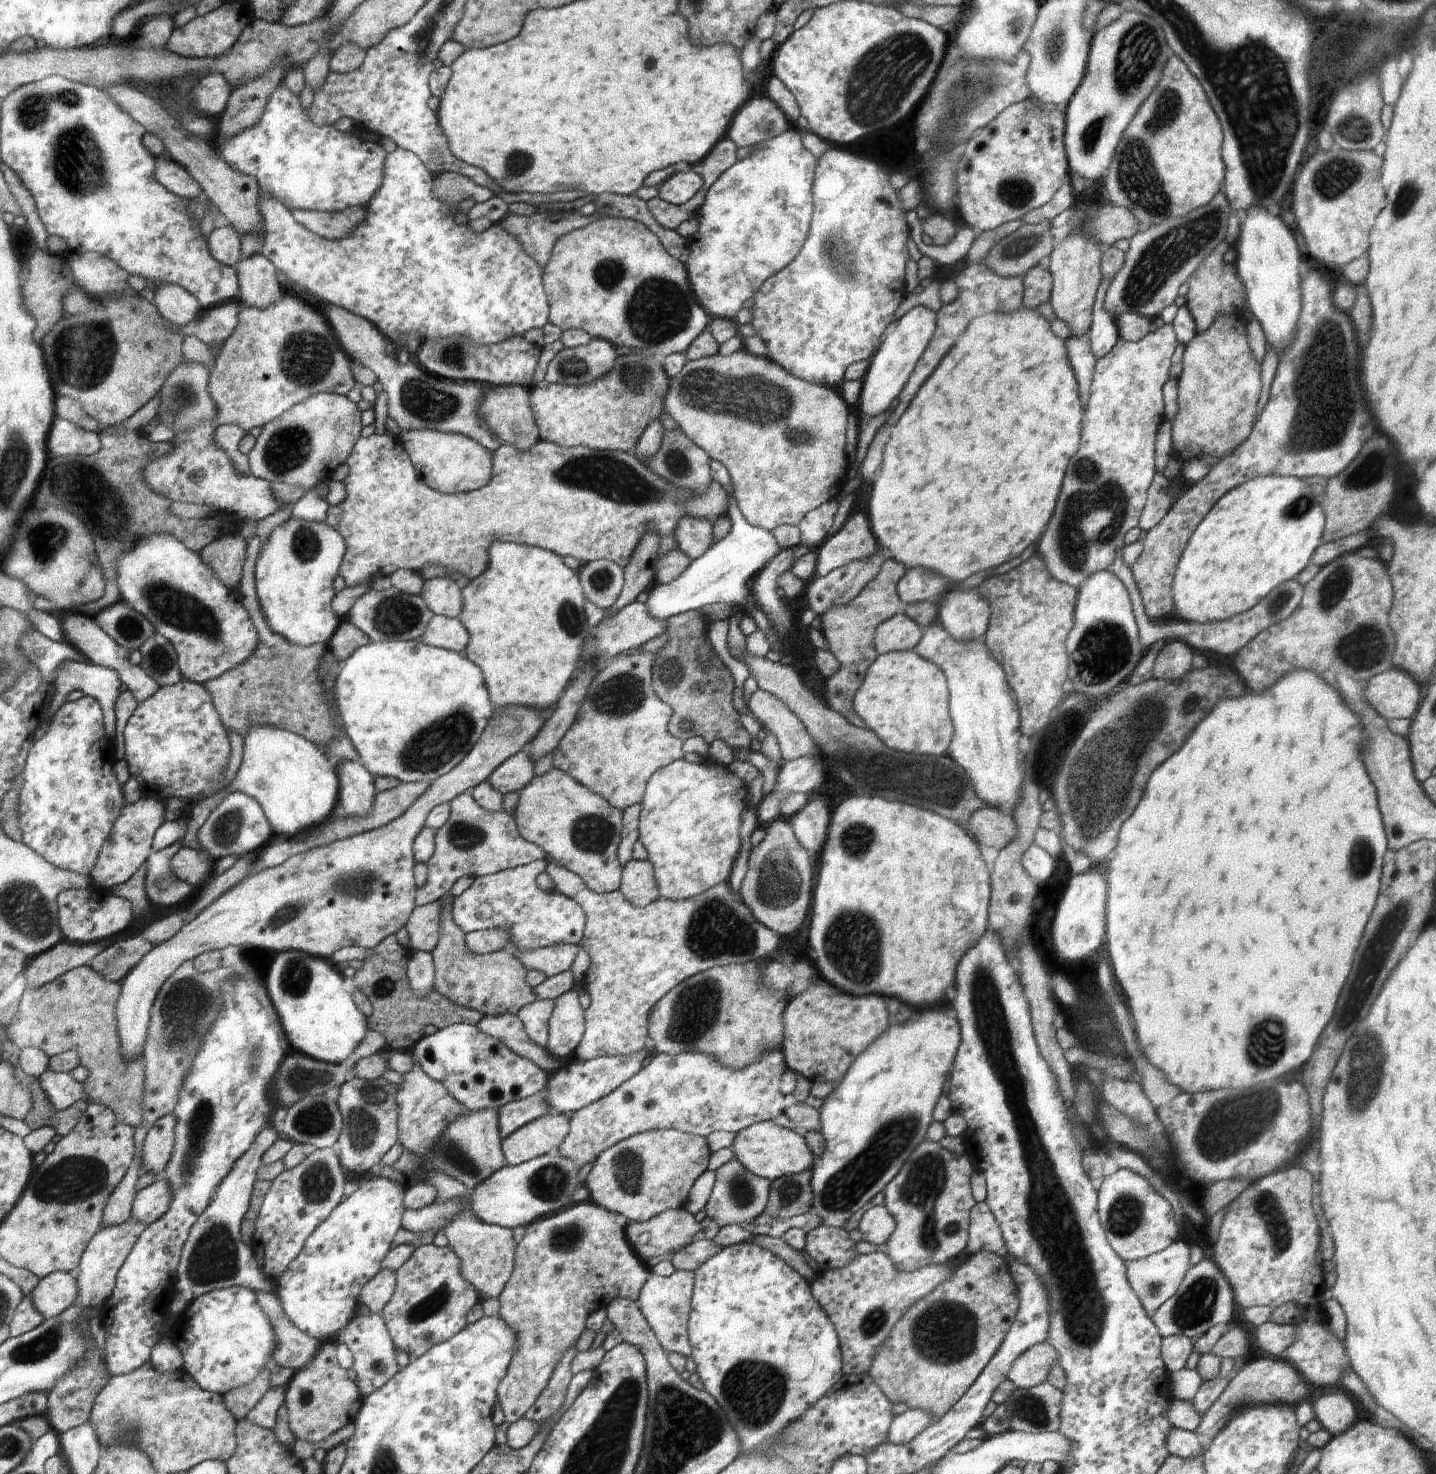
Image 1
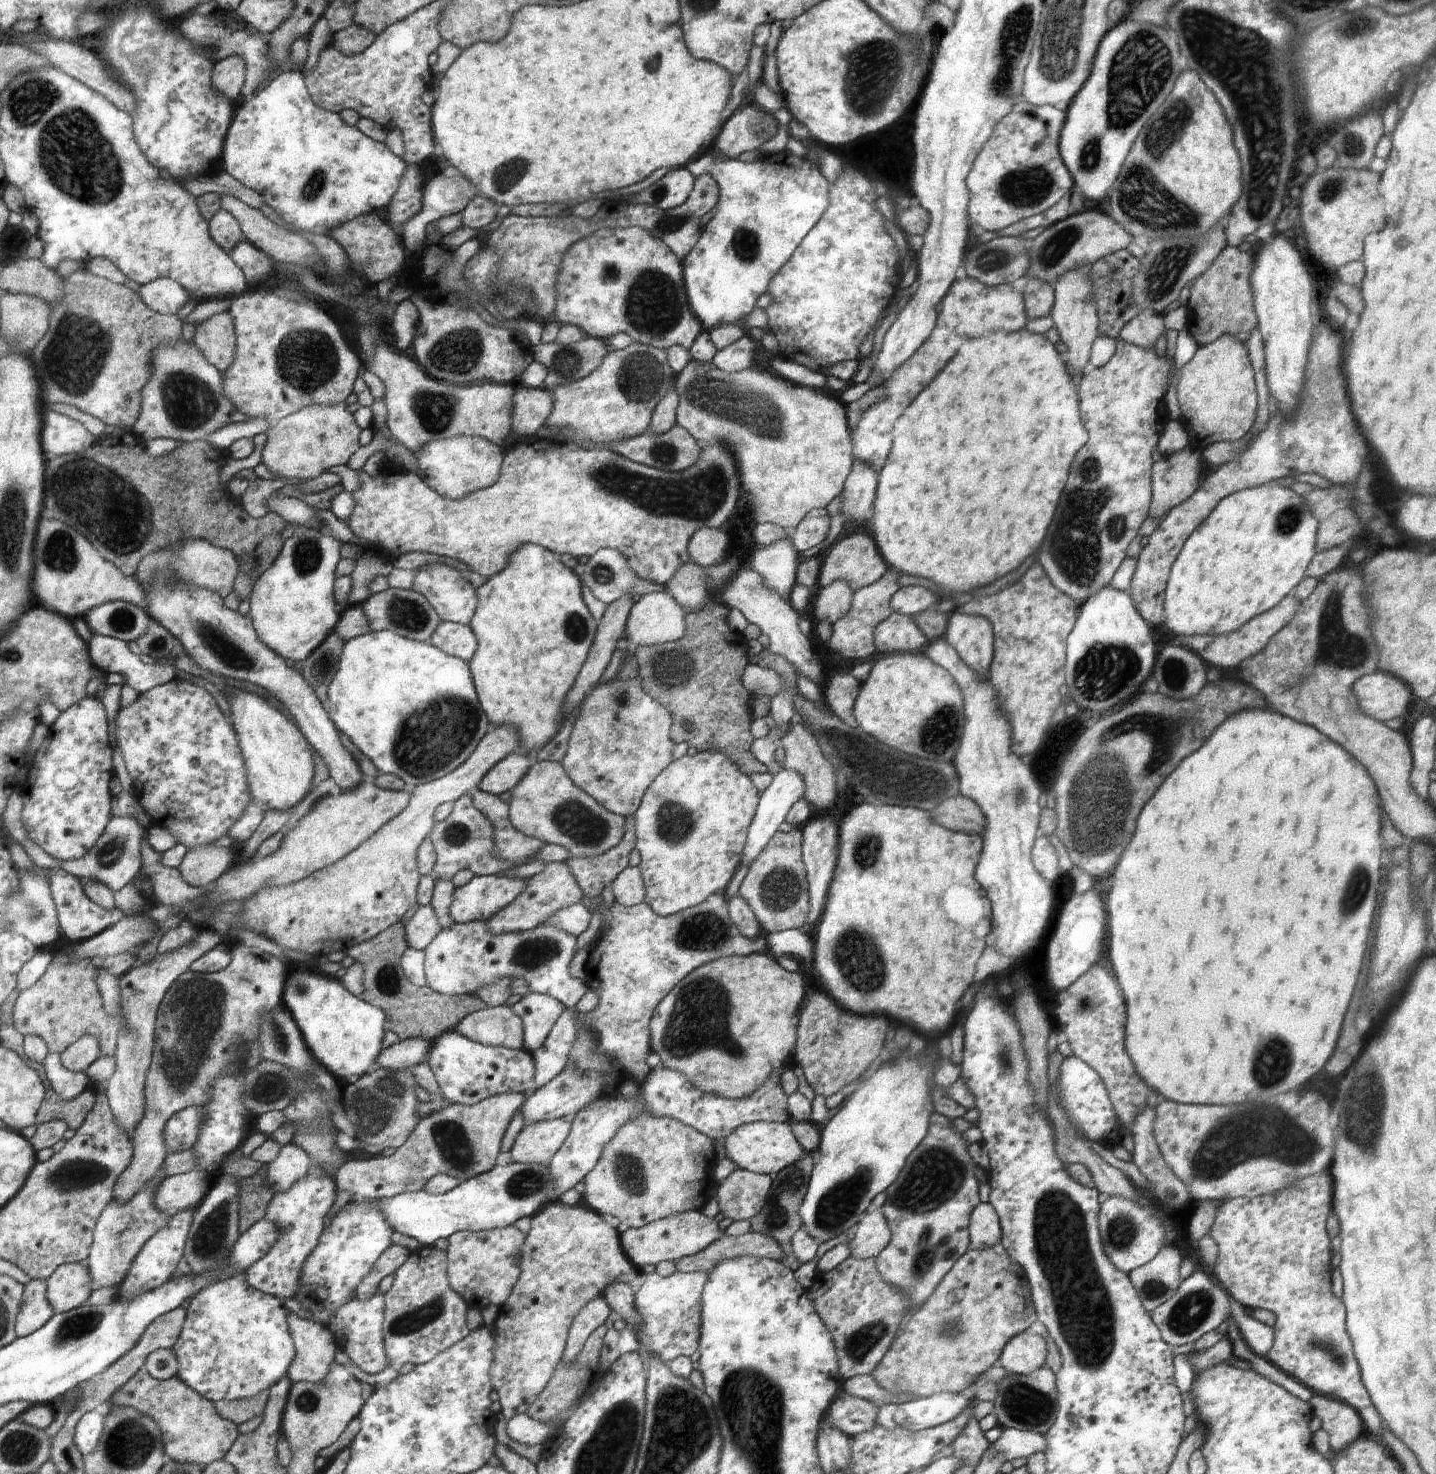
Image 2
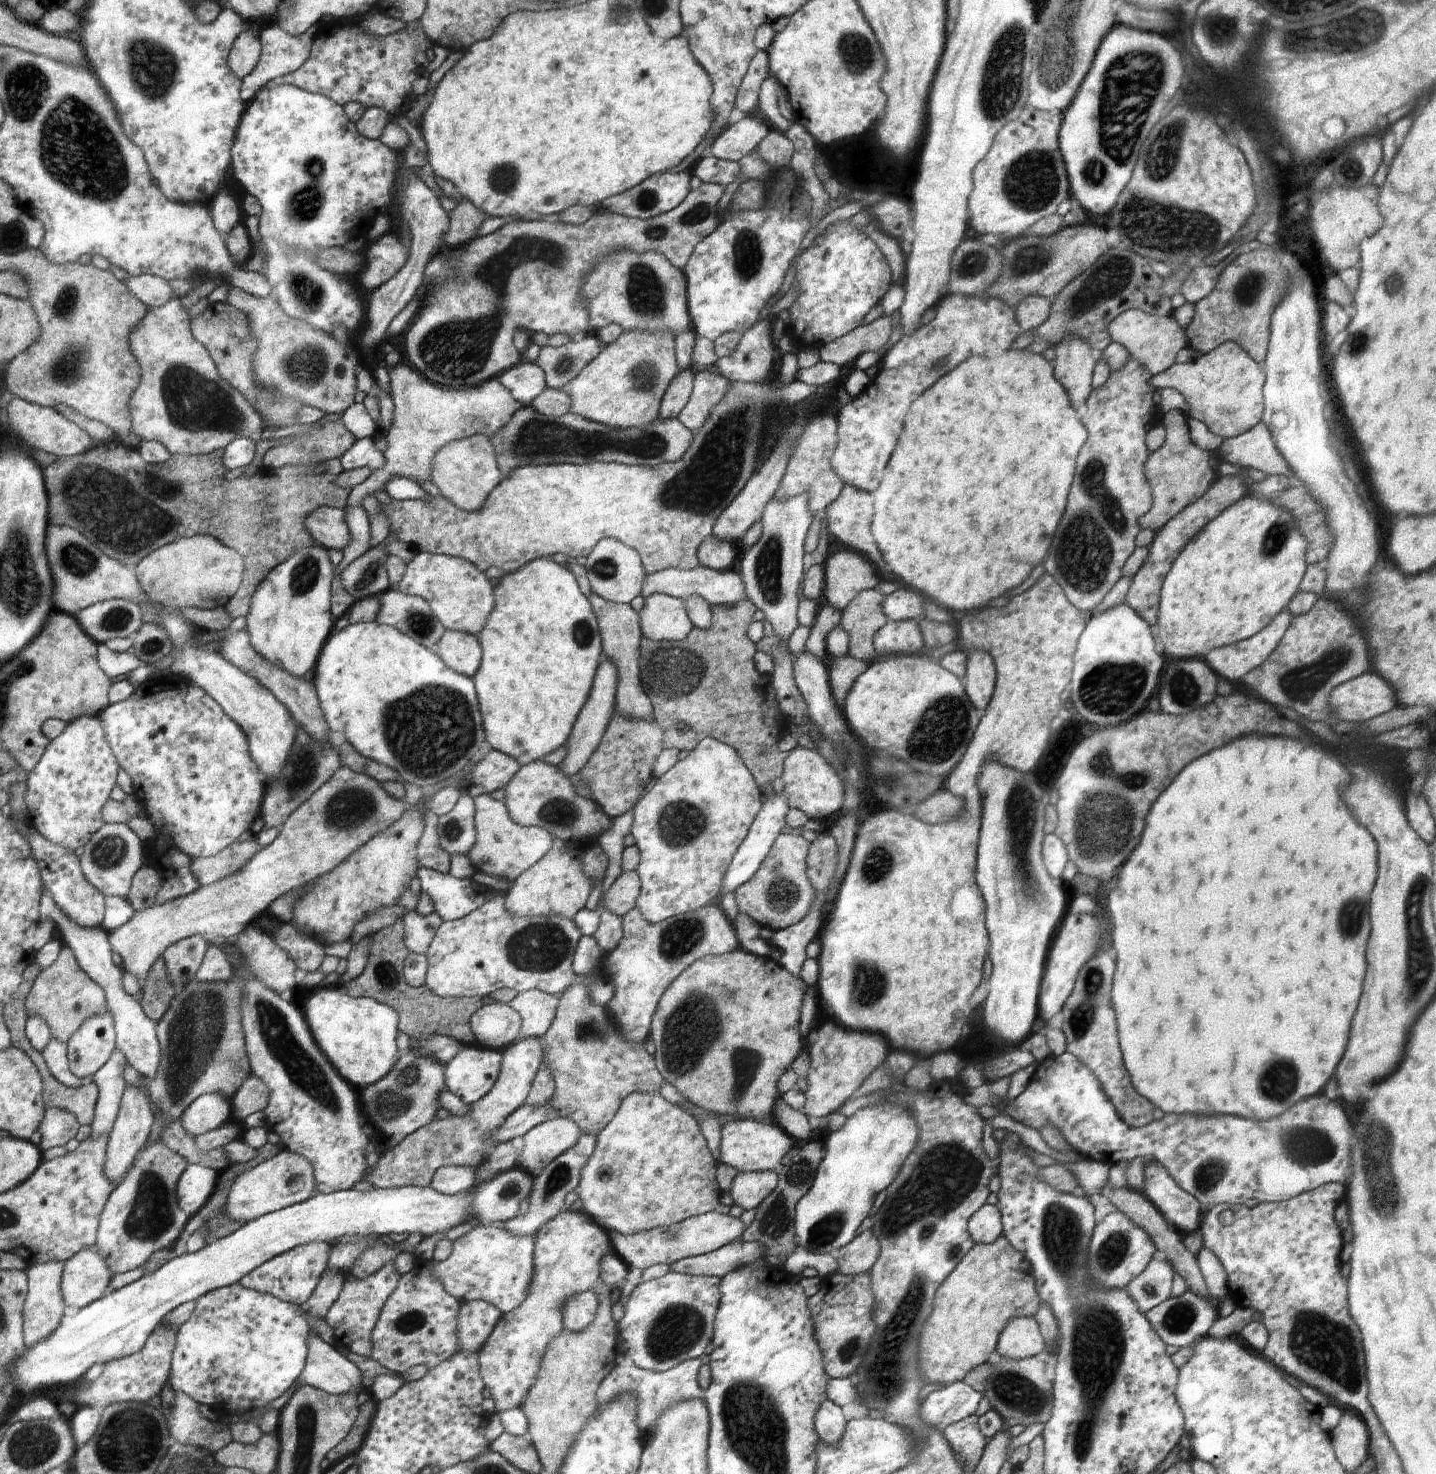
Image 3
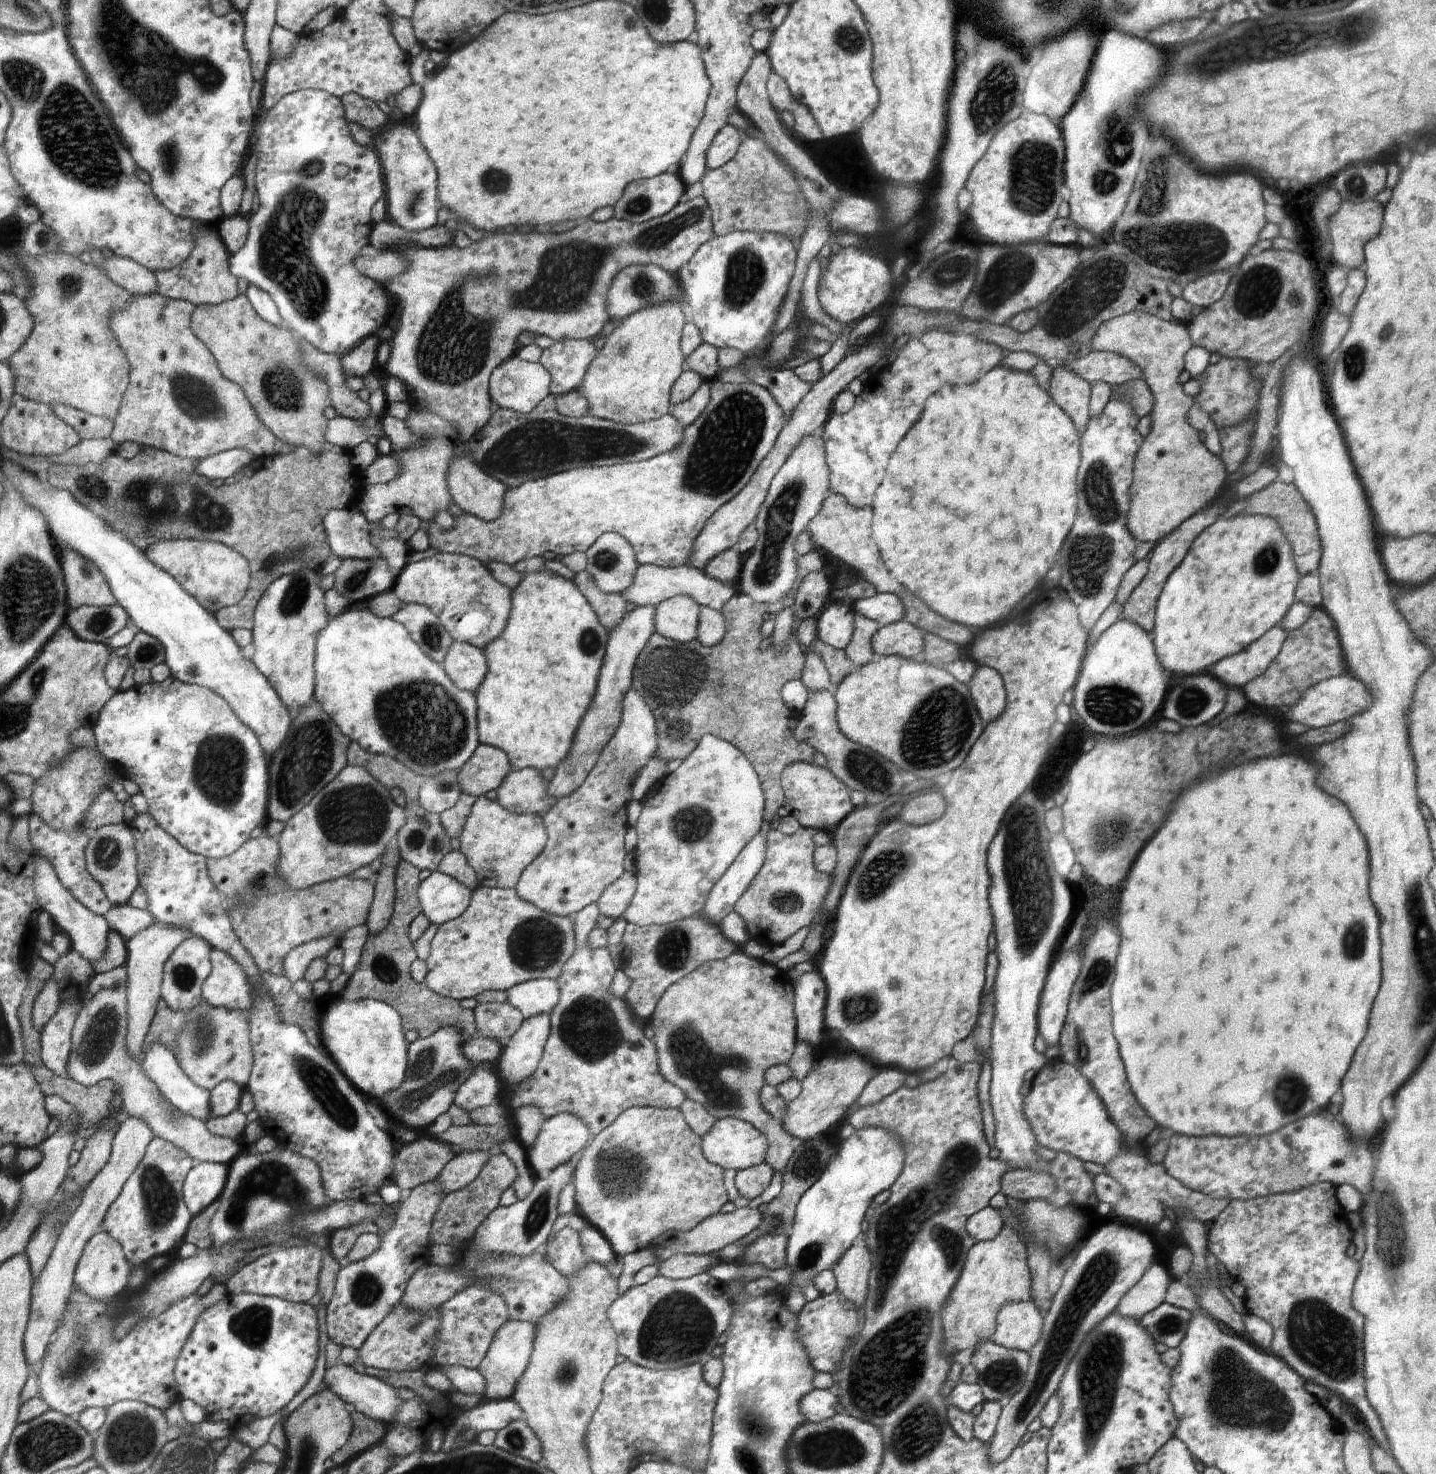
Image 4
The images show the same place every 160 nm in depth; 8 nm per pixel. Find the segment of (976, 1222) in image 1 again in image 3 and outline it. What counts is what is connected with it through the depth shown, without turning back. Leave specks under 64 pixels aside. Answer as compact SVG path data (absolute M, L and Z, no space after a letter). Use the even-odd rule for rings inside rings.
M985 1203L966 1224L972 1241L990 1244L1003 1234L1000 1210L996 1206Z

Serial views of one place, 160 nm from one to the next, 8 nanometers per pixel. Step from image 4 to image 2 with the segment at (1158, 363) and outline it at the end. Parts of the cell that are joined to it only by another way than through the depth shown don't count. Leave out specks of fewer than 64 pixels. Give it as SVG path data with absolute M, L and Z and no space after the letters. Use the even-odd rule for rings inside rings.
M1142 312L1122 328L1118 340L1150 350L1162 335L1166 335L1168 328L1164 326L1164 317L1162 313ZM1189 443L1182 452L1161 456L1160 460L1154 462L1152 466L1151 488L1152 500L1149 509L1150 518L1164 518L1170 510L1176 508L1178 504L1185 502L1196 492L1200 486L1200 475L1206 471L1202 466L1202 451L1195 451Z

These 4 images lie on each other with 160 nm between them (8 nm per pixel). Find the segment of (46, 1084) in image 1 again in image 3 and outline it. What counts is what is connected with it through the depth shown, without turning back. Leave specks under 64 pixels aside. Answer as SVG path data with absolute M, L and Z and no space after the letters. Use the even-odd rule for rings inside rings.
M50 1038L41 1054L45 1058L47 1069L64 1086L78 1087L84 1084L85 1080L78 1079L69 1067L68 1044L60 1042L56 1038Z

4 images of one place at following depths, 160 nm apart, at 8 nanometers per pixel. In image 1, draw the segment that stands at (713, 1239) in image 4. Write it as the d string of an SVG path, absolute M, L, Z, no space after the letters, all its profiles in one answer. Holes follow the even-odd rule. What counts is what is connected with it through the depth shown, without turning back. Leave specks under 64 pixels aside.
M680 1207L666 1209L648 1221L627 1225L626 1234L629 1234L630 1244L647 1262L652 1258L670 1259L678 1249L690 1244L692 1236L701 1229L694 1215Z

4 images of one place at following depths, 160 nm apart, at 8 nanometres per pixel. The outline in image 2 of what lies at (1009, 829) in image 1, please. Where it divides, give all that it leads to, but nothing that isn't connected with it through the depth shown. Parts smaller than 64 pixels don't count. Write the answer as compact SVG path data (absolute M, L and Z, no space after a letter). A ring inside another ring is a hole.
M960 793L948 798L929 813L929 817L946 829L959 832L974 832L982 835L986 820L978 806Z

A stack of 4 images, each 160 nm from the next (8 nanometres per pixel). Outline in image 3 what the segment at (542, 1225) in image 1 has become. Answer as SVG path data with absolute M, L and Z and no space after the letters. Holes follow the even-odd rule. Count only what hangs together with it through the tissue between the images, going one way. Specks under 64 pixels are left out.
M566 1211L558 1215L544 1226L535 1238L537 1240L535 1252L537 1268L531 1293L526 1294L526 1302L522 1306L503 1314L492 1336L485 1343L484 1348L478 1352L481 1378L490 1391L497 1412L513 1410L525 1403L529 1391L534 1382L537 1381L537 1373L541 1369L542 1358L549 1347L549 1343L557 1338L562 1330L565 1330L562 1310L565 1309L566 1302L569 1302L574 1294L585 1293L593 1289L600 1280L602 1258L606 1257L606 1254L614 1253L612 1246L610 1246L611 1240L608 1238L608 1234L598 1224L594 1224L592 1220L582 1216L581 1211L578 1213Z

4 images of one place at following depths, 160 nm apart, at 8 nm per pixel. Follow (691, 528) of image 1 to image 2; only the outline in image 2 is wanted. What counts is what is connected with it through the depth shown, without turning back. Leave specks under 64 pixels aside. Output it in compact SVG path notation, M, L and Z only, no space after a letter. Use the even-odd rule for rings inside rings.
M702 526L689 542L689 556L698 566L708 568L726 558L730 546L726 529Z

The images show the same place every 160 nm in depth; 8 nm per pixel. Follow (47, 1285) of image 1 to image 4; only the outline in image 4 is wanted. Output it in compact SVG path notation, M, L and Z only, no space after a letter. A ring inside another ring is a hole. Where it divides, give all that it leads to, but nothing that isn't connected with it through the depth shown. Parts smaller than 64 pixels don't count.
M100 1229L94 1234L82 1254L81 1262L77 1266L74 1287L77 1290L84 1290L92 1298L98 1298L98 1302L104 1302L110 1298L119 1298L120 1292L126 1290L126 1286L129 1286L128 1274L130 1274L130 1266L121 1243L108 1232Z

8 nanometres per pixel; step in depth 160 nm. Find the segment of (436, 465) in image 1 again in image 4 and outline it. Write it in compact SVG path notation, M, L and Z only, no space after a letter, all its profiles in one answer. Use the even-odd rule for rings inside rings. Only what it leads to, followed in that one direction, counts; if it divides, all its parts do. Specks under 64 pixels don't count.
M470 456L453 458L452 464L449 466L449 490L450 495L453 496L453 502L464 513L473 515L478 519L484 521L496 520L501 517L501 514L505 510L505 484L498 482L488 472L482 471Z

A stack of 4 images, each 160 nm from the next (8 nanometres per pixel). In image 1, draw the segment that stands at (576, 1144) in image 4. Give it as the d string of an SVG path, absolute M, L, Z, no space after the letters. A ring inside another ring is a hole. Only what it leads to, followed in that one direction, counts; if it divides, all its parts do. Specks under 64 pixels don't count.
M548 1113L512 1131L502 1144L506 1165L521 1165L543 1154L556 1152L569 1134L571 1115L567 1113Z

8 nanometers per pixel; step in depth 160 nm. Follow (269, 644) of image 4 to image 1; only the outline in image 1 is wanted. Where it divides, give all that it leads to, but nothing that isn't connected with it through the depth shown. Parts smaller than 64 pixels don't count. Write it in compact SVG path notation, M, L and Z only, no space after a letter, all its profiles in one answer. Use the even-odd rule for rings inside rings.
M291 516L286 522L272 530L258 553L254 574L261 609L274 632L289 639L291 643L304 646L324 645L332 640L333 634L339 628L338 617L332 609L334 598L332 580L338 576L338 572L341 572L338 566L342 564L344 552L348 552L345 537L325 522L307 521Z

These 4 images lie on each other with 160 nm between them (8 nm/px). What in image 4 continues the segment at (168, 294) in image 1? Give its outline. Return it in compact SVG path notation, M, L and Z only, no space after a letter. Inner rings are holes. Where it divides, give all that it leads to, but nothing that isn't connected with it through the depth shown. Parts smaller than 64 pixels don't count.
M111 256L97 265L117 286L132 294L157 293L157 278L148 268L133 259Z

